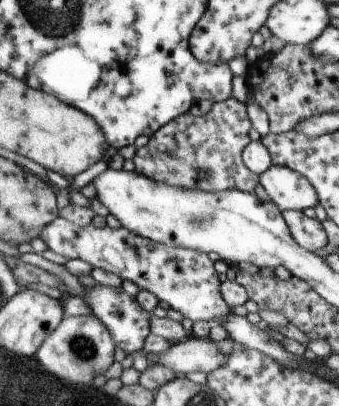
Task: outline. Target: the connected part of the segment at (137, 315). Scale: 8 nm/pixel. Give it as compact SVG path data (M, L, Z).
M97 284L94 288L86 288L85 300L89 306L93 306L93 312L109 326L113 332L119 348L126 350L127 353L137 352L145 348L147 338L151 336L152 312L147 312L137 298L133 298L125 288L111 288L102 284Z

